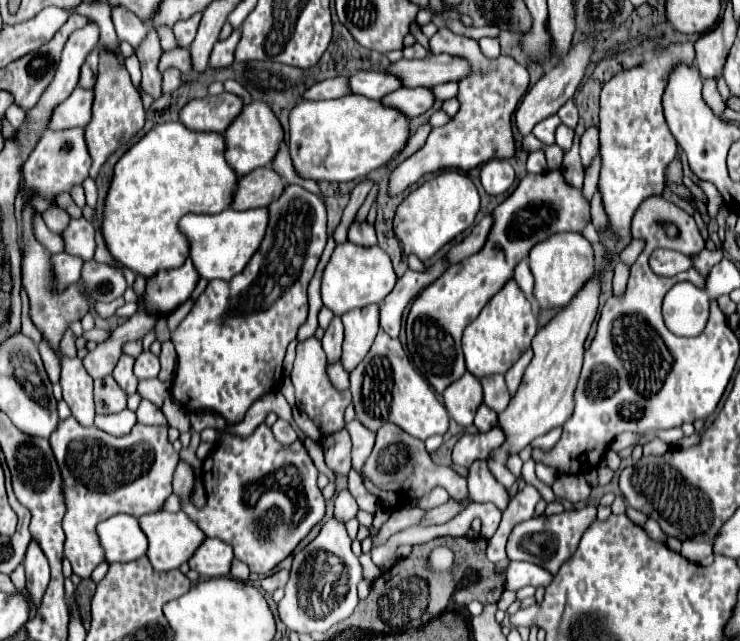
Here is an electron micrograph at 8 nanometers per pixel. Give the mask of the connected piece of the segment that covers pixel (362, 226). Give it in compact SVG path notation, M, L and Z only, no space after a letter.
M354 220L348 228L348 240L354 244L360 244L360 246L376 246L378 238L376 238L372 224L368 224L366 220L364 222Z

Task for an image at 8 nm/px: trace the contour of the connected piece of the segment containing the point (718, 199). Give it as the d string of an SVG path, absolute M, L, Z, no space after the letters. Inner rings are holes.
M700 182L700 188L706 192L706 196L708 196L708 214L710 216L716 216L716 212L718 212L718 208L722 206L722 196L720 196L720 192L714 188L714 184L710 184L710 182Z

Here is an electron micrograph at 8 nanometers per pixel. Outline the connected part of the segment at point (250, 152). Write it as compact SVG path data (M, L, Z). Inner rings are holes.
M250 102L248 106L242 108L240 116L236 116L236 120L232 120L232 124L224 130L224 140L226 140L226 162L232 166L232 170L238 176L244 176L256 168L268 166L270 160L274 158L280 140L284 138L282 134L282 126L276 120L276 116L272 114L272 110L268 108L268 104L258 104L258 102Z

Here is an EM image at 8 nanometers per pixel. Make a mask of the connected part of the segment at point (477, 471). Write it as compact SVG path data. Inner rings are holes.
M478 460L478 462L474 462L470 466L468 488L470 488L472 500L476 500L476 502L492 502L502 512L506 510L506 506L508 506L508 492L506 492L506 488L502 484L496 482L496 478L488 470L486 462Z

